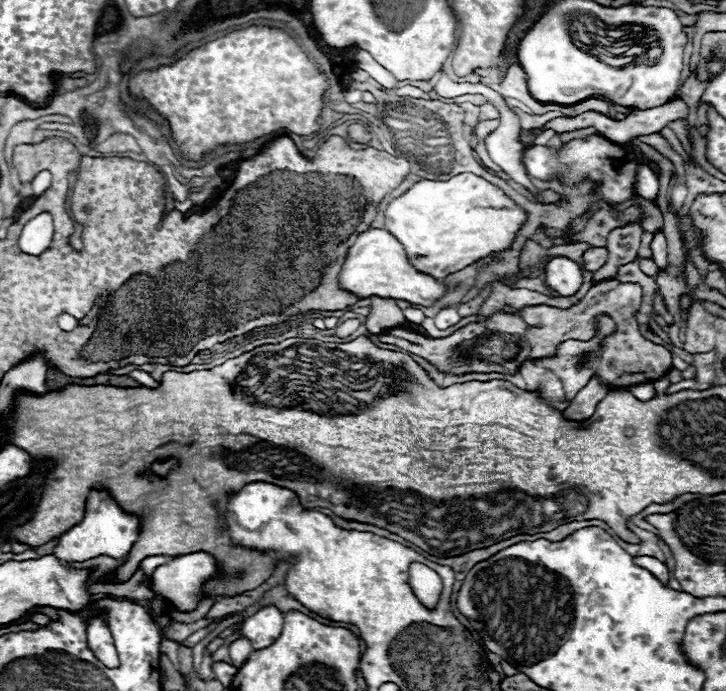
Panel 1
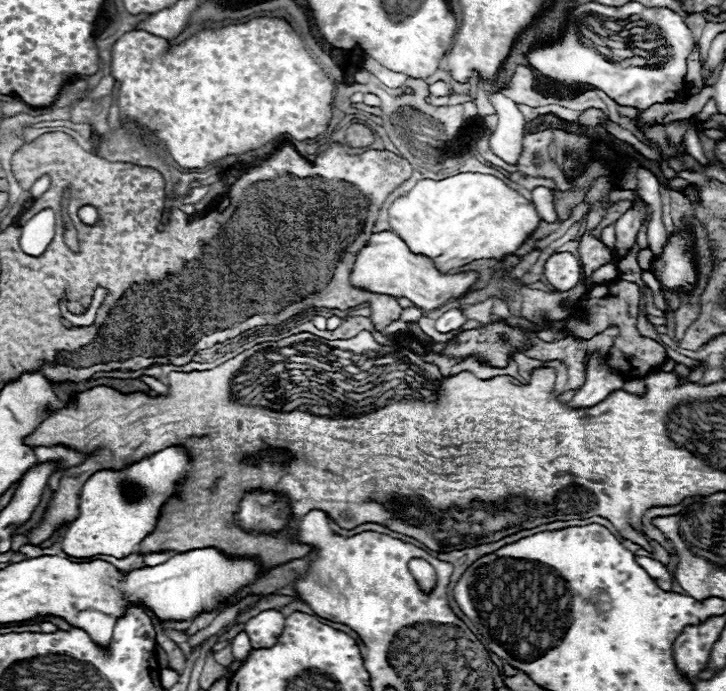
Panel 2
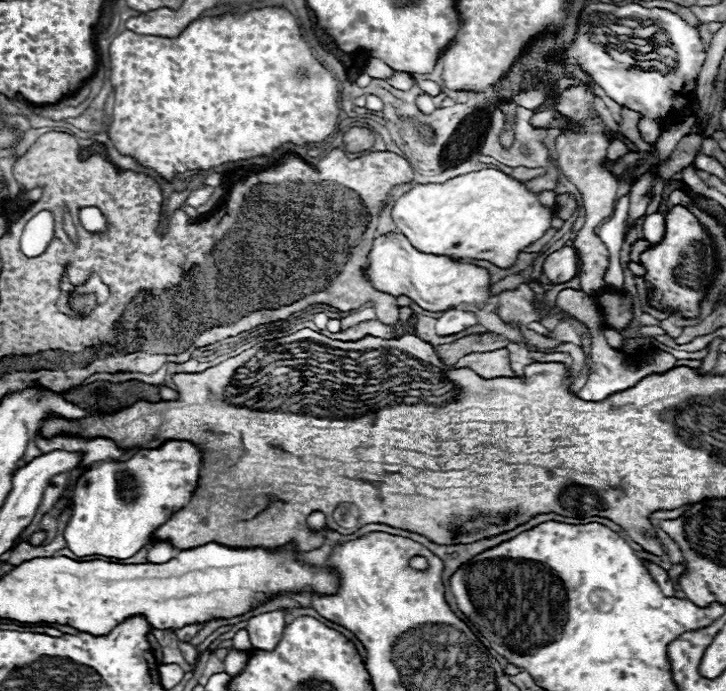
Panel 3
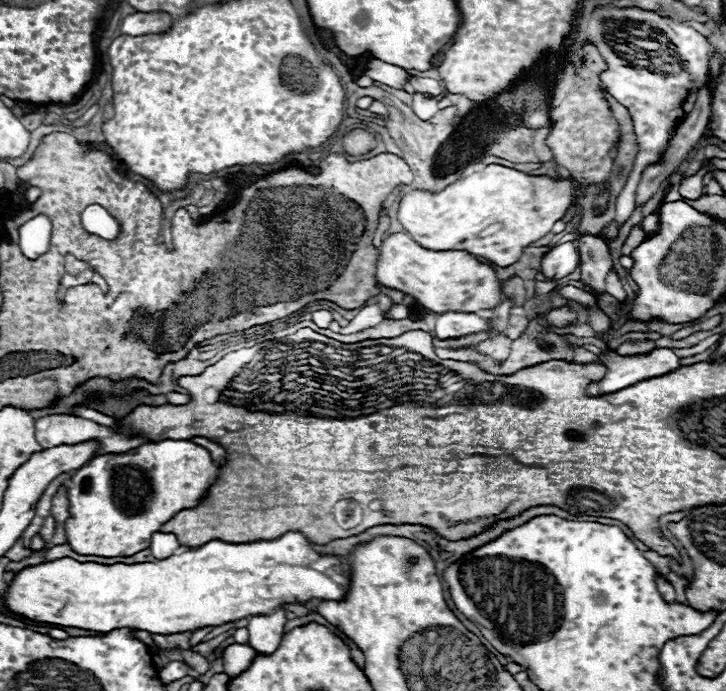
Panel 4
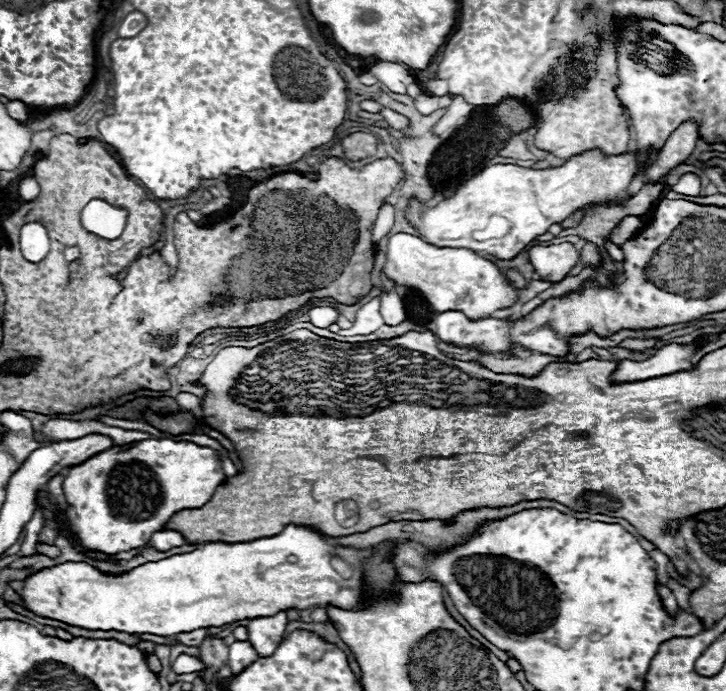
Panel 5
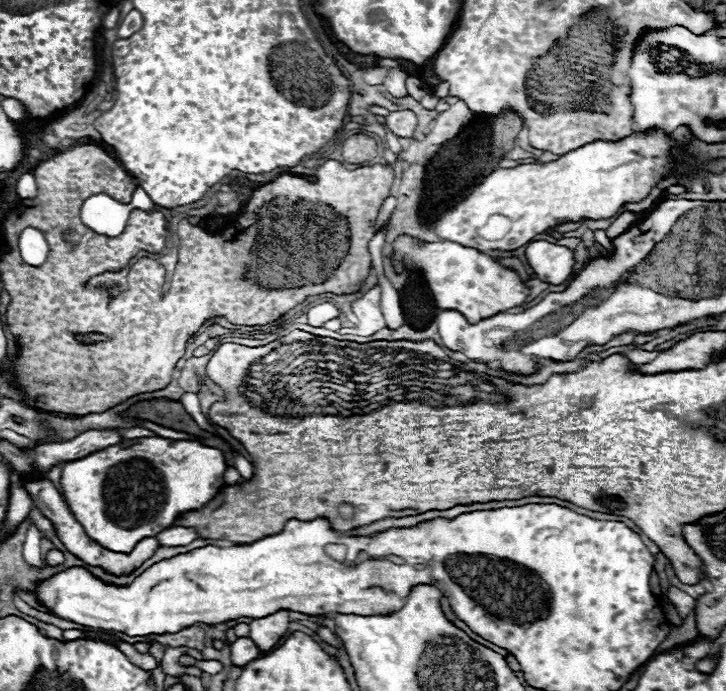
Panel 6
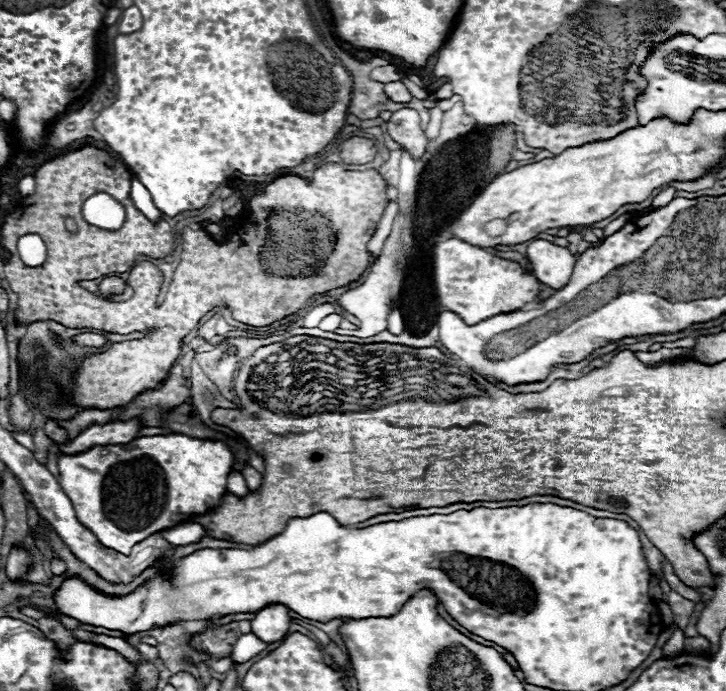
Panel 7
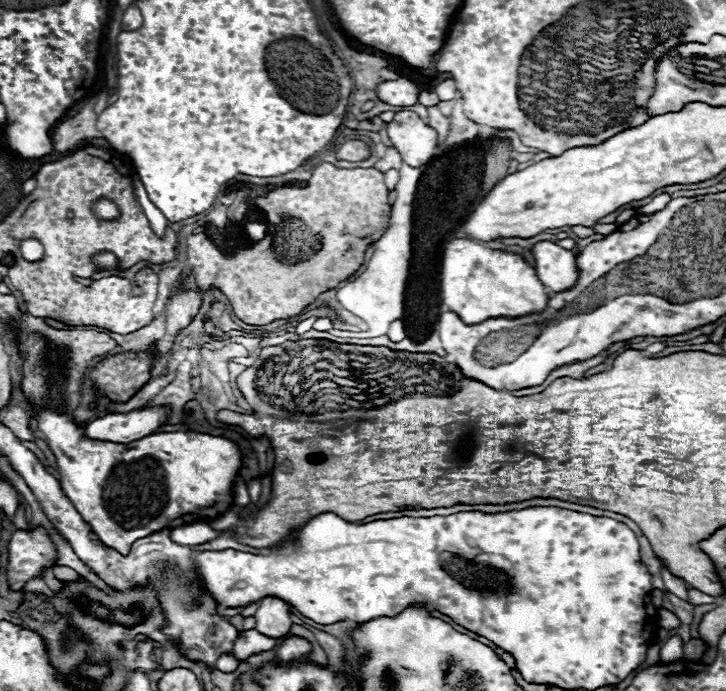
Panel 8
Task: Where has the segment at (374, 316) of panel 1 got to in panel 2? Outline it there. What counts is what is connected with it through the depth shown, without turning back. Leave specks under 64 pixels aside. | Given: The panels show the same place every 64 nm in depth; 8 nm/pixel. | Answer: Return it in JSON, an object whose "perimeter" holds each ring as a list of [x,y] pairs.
{"perimeter":[[[360,290],[360,294],[362,294],[362,300],[366,300],[366,302],[370,302],[372,304],[372,316],[370,316],[370,320],[372,320],[372,324],[376,326],[376,330],[384,330],[388,324],[392,324],[394,320],[398,320],[400,318],[400,306],[398,306],[398,301],[396,298],[382,295],[382,294],[374,294],[374,292],[364,292],[364,290]]]}

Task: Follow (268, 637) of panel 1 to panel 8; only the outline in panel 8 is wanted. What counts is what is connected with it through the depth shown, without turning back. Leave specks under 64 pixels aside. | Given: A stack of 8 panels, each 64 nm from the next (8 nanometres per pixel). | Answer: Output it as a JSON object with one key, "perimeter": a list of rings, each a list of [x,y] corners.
{"perimeter":[[[266,596],[256,610],[256,630],[270,638],[282,638],[290,632],[290,604],[276,596]]]}

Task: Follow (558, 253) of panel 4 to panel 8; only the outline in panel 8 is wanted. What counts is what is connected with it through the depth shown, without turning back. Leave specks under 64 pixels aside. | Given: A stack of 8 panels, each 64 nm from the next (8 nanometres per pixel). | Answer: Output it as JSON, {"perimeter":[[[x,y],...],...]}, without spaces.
{"perimeter":[[[540,242],[534,248],[534,268],[540,282],[552,292],[572,288],[580,274],[576,268],[576,254],[554,242]]]}

